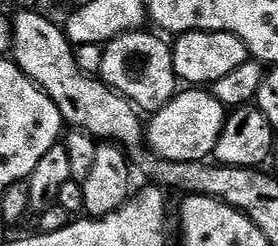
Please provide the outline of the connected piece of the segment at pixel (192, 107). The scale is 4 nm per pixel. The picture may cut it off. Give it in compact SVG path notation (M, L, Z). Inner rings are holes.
M181 89L166 107L152 112L147 123L147 147L159 159L176 163L199 163L212 156L225 124L227 109L205 89Z

